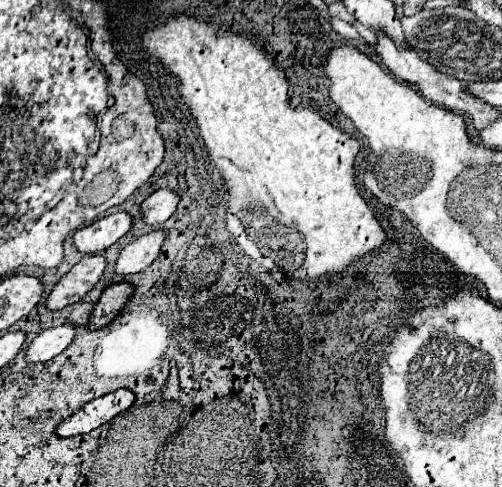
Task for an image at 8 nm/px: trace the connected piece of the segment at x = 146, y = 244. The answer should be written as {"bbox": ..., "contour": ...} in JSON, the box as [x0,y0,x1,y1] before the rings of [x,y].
{"bbox":[114,231,166,275],"contour":[[[152,231],[148,235],[134,239],[120,251],[114,271],[118,275],[132,275],[146,269],[158,257],[160,247],[164,243],[164,235],[166,235],[164,231]]]}

